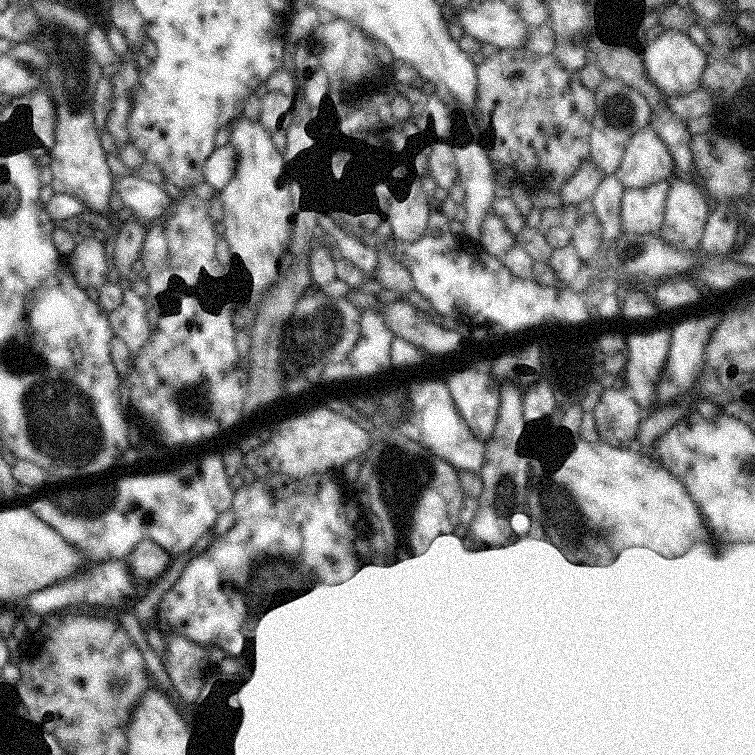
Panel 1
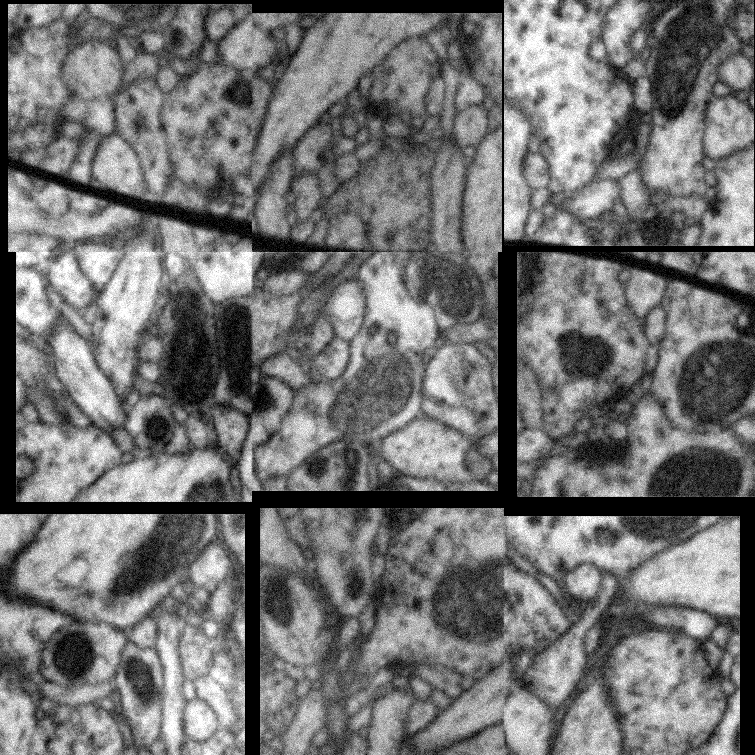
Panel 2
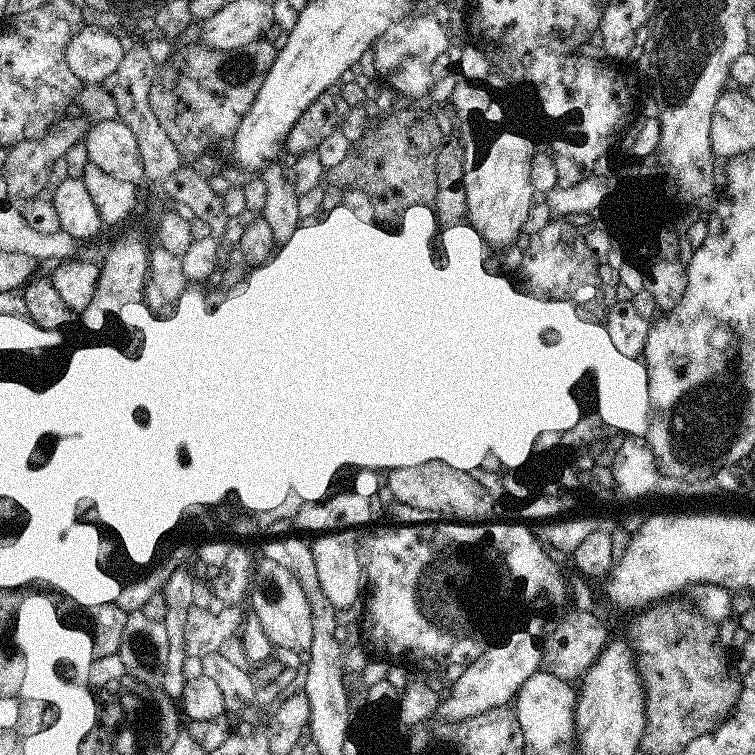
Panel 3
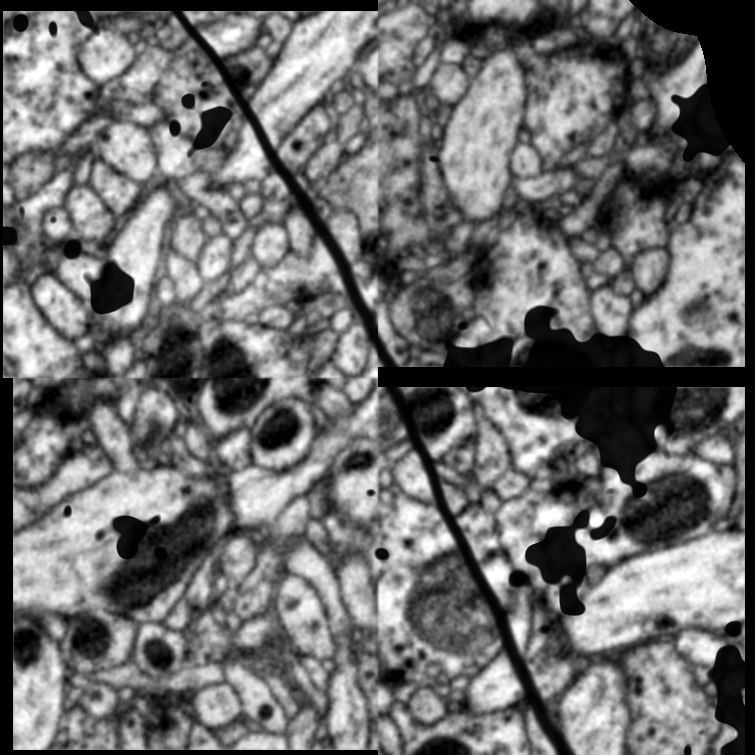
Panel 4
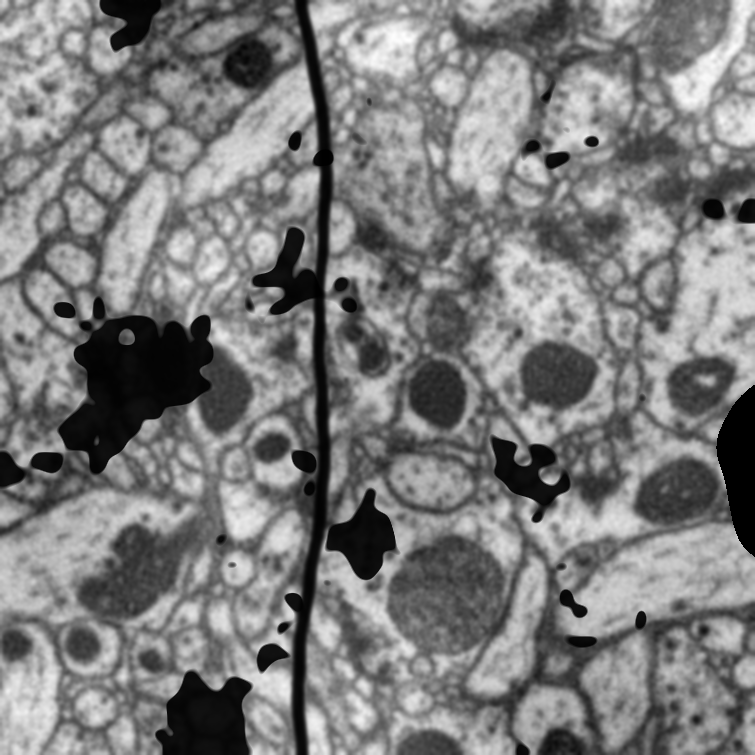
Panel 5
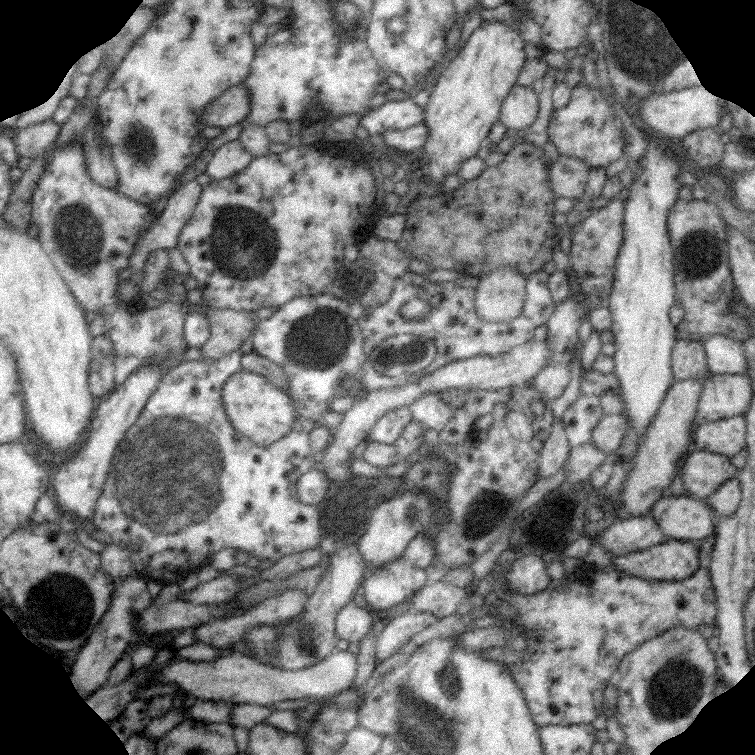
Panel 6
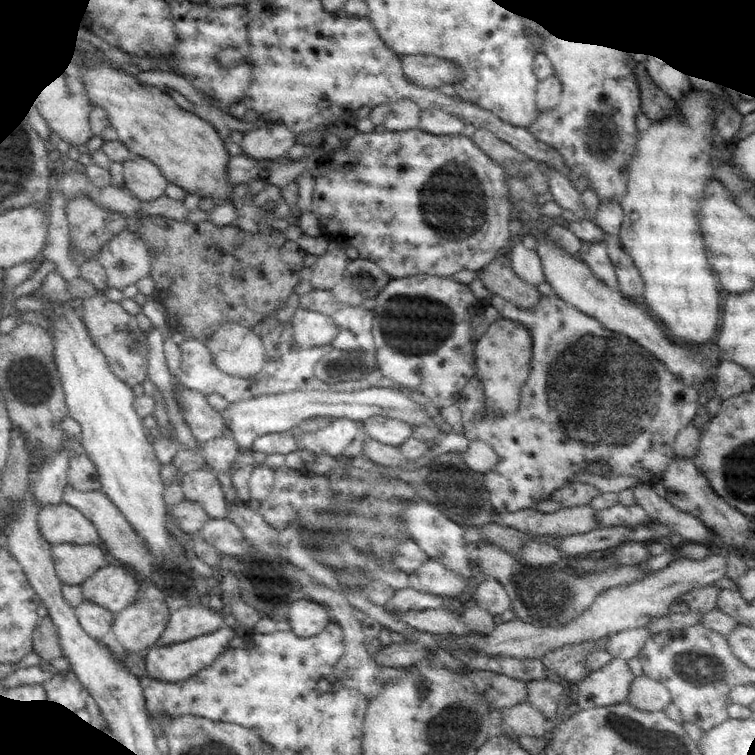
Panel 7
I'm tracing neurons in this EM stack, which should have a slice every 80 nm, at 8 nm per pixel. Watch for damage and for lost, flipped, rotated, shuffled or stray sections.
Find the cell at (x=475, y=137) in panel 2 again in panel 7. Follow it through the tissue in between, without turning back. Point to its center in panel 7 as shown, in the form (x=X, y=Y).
(x=141, y=177)

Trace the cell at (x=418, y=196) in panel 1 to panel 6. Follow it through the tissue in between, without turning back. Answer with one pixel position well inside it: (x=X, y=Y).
(x=499, y=295)

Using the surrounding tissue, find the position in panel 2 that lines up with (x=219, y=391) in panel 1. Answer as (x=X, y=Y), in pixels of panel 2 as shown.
(x=559, y=346)

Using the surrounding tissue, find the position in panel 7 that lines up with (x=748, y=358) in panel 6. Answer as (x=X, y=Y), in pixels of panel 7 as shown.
(x=25, y=498)

